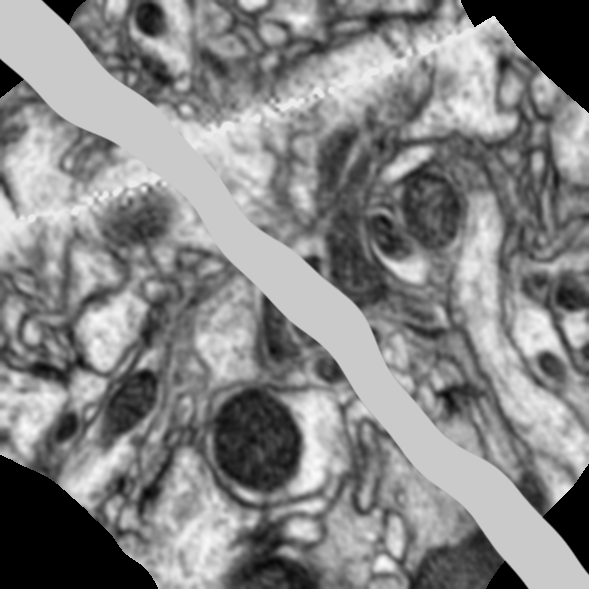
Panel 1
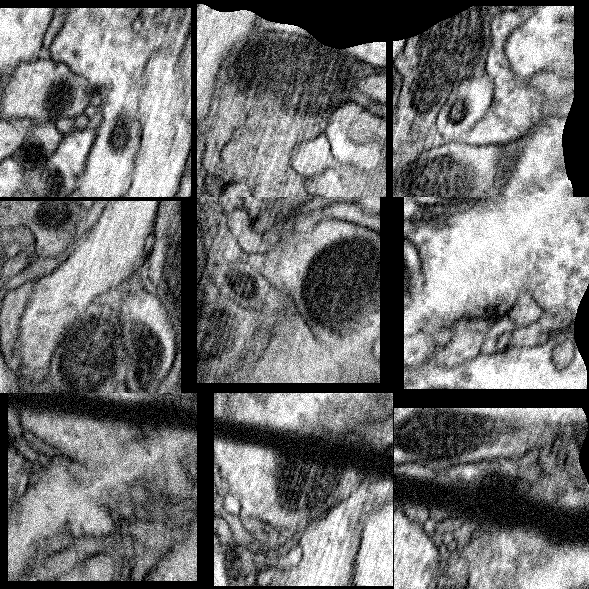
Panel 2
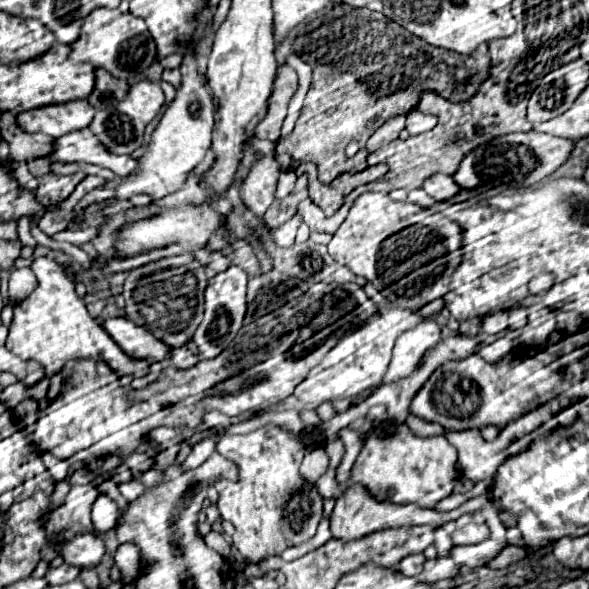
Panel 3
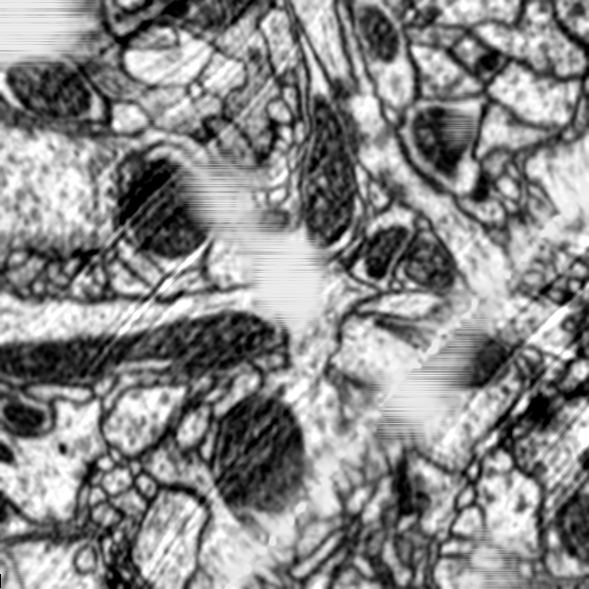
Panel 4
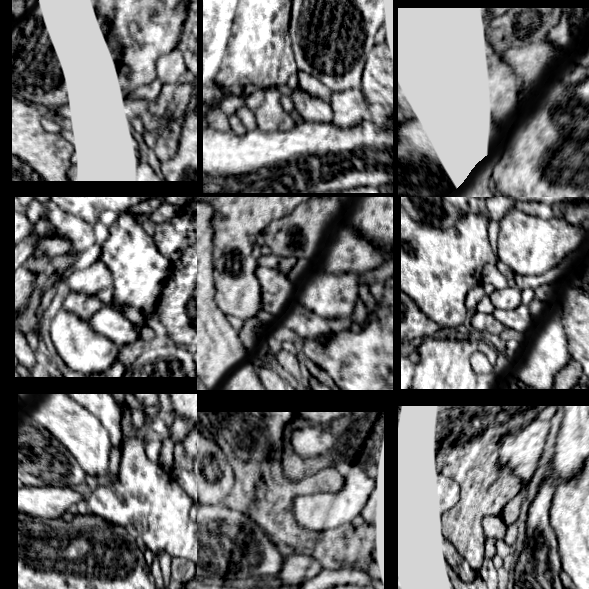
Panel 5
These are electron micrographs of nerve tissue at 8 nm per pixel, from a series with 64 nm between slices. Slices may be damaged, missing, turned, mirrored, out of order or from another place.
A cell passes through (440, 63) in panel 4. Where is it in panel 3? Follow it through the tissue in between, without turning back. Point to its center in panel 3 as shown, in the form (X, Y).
(118, 129)

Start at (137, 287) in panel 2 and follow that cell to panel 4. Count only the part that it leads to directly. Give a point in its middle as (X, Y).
(377, 195)

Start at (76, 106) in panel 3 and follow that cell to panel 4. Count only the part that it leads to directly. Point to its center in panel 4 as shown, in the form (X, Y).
(537, 100)

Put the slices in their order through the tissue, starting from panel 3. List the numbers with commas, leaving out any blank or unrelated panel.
3, 1, 2, 5, 4

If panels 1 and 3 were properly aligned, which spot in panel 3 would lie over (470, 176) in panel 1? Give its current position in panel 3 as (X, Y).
(109, 278)

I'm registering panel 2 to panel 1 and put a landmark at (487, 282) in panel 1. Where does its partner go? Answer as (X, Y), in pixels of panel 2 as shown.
(92, 251)

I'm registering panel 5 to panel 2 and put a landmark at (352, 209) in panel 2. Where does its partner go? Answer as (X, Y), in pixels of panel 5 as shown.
(334, 575)

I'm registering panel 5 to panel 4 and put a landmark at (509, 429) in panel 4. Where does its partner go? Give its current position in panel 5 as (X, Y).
(153, 212)

